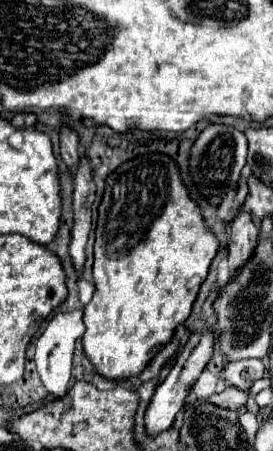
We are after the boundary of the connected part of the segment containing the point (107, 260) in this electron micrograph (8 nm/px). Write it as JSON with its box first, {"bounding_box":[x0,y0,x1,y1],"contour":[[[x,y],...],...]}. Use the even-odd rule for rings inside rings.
{"bounding_box":[83,153,217,381],"contour":[[[149,153],[135,157],[107,177],[95,229],[92,272],[95,293],[85,307],[83,317],[87,327],[83,335],[83,351],[101,377],[109,381],[137,377],[173,339],[177,325],[181,325],[191,313],[199,285],[205,281],[217,249],[217,237],[205,227],[197,203],[189,199],[189,193],[179,179],[177,165],[167,155]]]}

